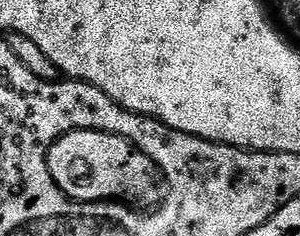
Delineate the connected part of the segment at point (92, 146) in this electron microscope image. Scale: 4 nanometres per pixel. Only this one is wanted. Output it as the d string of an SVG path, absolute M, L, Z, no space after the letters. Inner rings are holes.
M72 131L67 133L62 139L57 139L55 145L49 151L49 175L53 178L53 183L68 197L76 199L78 203L103 203L106 201L133 201L129 199L138 199L139 202L145 203L148 199L153 199L157 195L157 183L159 187L159 172L151 160L145 155L144 150L140 147L134 147L123 137L103 133L102 131Z

